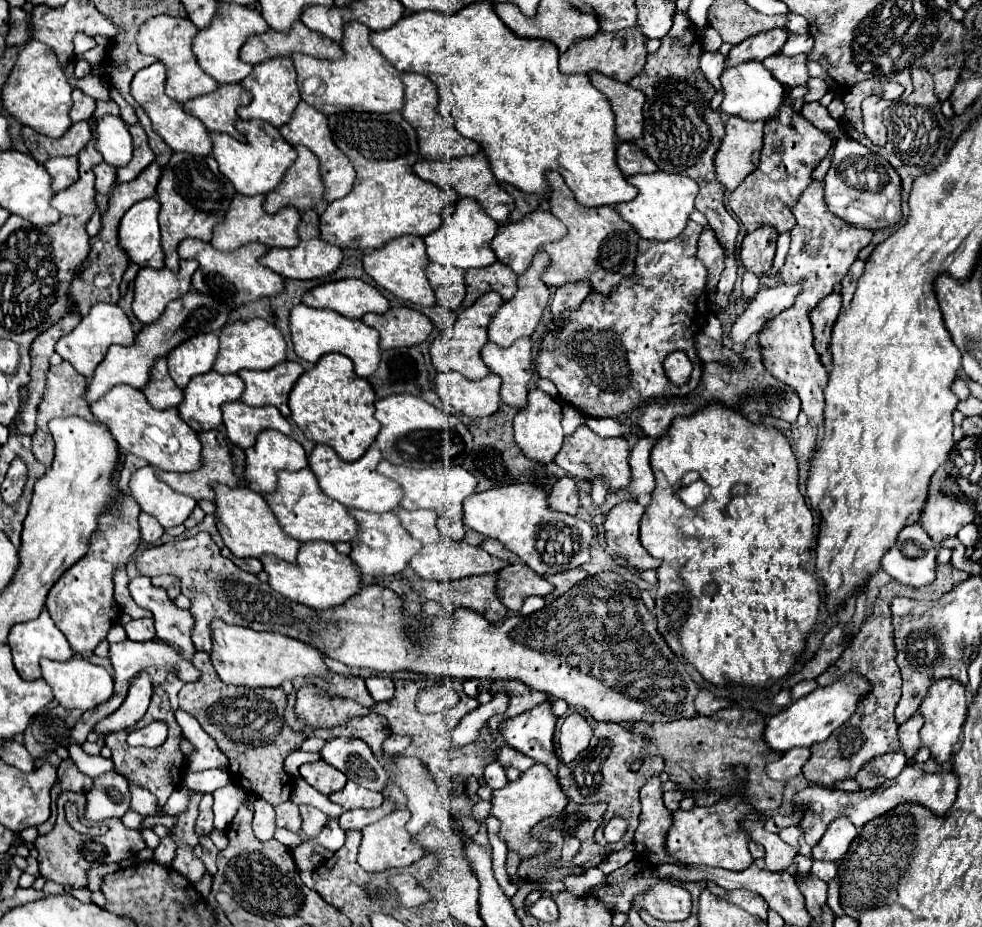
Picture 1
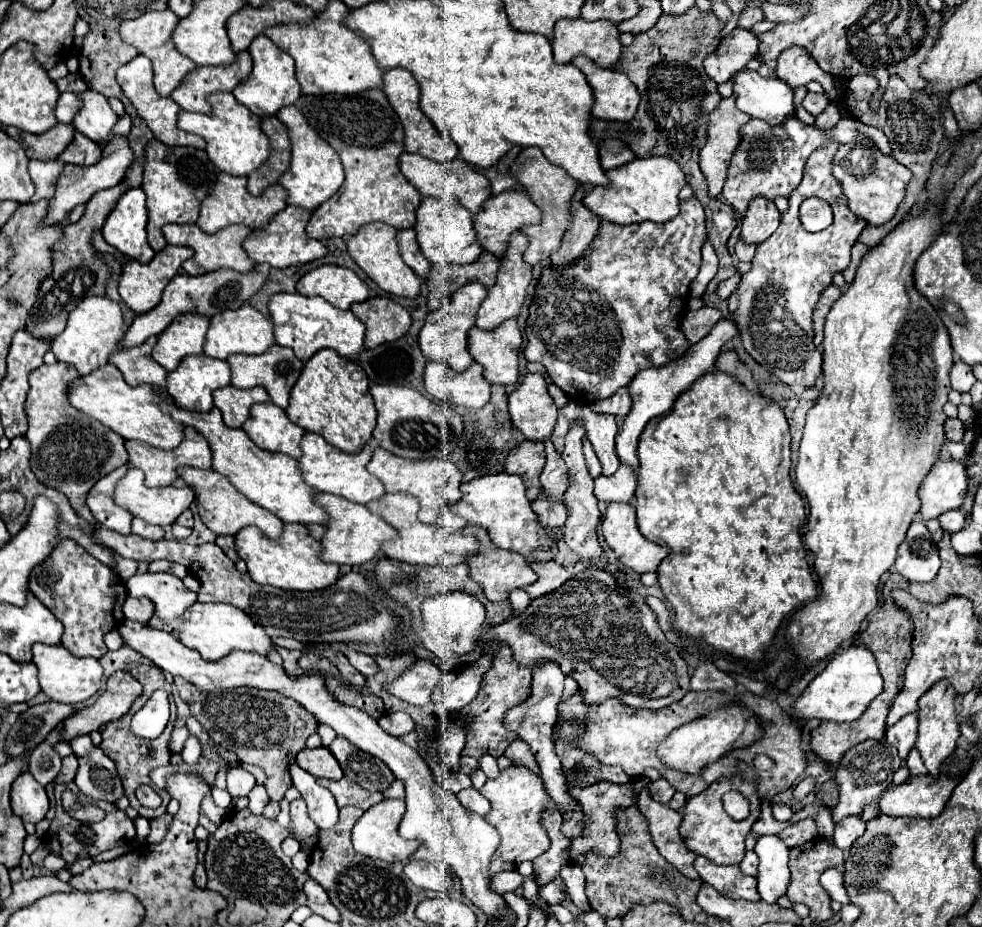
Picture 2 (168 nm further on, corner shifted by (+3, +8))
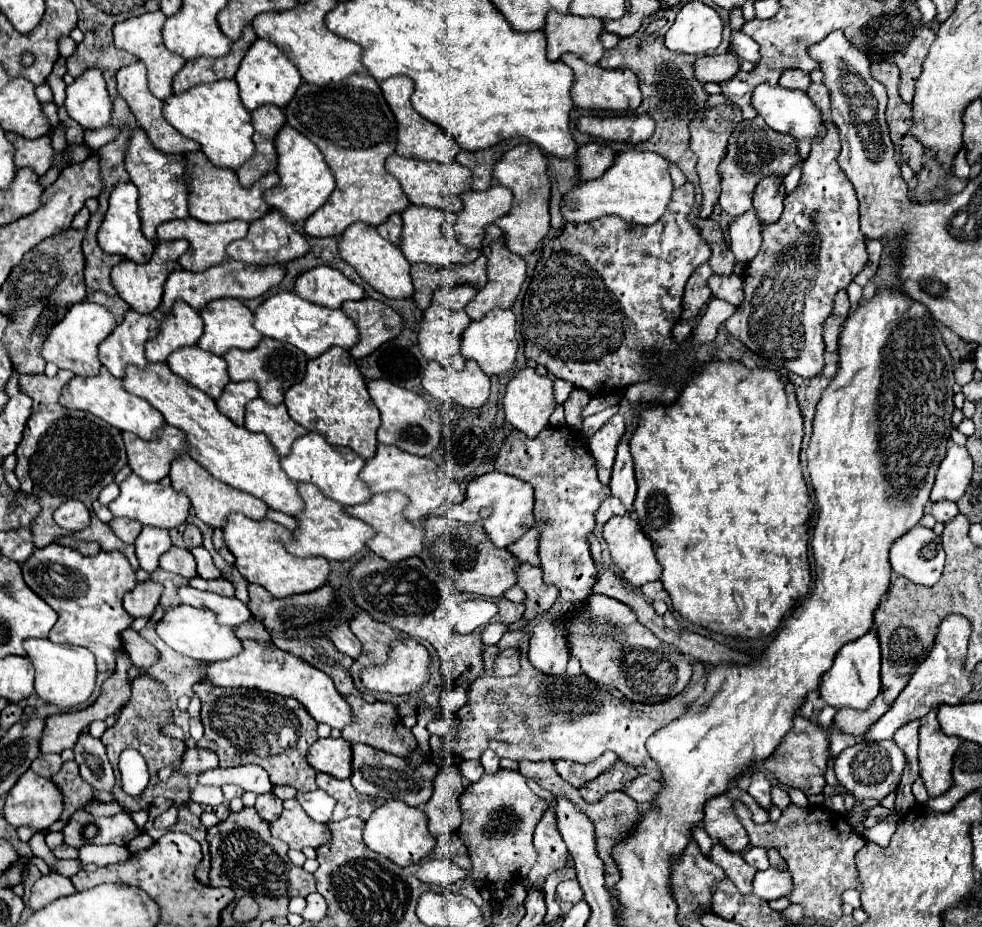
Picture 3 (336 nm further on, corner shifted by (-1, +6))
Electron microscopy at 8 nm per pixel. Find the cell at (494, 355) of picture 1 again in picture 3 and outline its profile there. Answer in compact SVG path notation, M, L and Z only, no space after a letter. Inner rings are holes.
M495 308L487 312L481 320L473 320L463 336L461 336L461 356L467 360L475 360L487 376L505 374L515 368L515 352L517 352L517 338L515 338L515 316L511 310Z

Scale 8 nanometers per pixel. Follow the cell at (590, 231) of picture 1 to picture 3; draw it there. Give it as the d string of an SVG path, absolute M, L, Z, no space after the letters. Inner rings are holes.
M519 144L507 150L497 162L493 170L495 180L509 188L513 192L513 206L511 210L495 220L495 224L503 230L505 236L505 246L519 254L527 256L539 248L539 244L547 238L549 234L549 196L551 196L551 184L547 176L547 158L535 144Z

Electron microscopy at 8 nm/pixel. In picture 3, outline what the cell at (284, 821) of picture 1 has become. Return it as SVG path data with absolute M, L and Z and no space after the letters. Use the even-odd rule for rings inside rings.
M261 794L257 796L257 802L255 802L255 810L259 812L259 816L265 820L265 822L273 822L281 810L283 810L283 802L275 796L275 794Z

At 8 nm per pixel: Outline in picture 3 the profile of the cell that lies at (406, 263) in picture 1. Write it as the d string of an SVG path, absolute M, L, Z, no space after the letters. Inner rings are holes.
M351 224L341 238L339 238L339 254L341 258L355 268L355 272L371 284L377 292L381 292L387 298L411 298L413 296L413 282L409 276L411 264L405 260L401 250L393 246L389 240L381 238L375 226L369 224Z

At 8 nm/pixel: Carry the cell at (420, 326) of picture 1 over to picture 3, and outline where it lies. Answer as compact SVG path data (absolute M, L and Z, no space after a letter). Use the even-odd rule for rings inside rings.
M363 298L357 302L345 302L341 310L355 322L359 330L359 342L349 350L349 354L359 360L369 356L387 340L393 340L401 332L401 318L393 308L379 300Z

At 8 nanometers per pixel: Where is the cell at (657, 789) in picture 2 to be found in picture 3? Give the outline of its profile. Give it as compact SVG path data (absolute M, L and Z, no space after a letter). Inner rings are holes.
M637 776L629 784L625 784L625 788L623 788L623 792L639 804L651 802L657 796L657 790L661 790L661 782L651 776Z

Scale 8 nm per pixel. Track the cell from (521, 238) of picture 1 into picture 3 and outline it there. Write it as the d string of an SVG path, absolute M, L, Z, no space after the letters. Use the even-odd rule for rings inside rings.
M489 186L487 190L479 192L479 190L469 190L461 196L461 202L463 202L463 208L451 218L451 222L447 222L443 226L443 232L445 234L455 234L455 238L467 246L467 248L481 248L481 240L483 240L483 234L485 234L485 226L495 222L497 218L505 216L511 208L511 202L513 202L513 194L503 188L503 186Z

